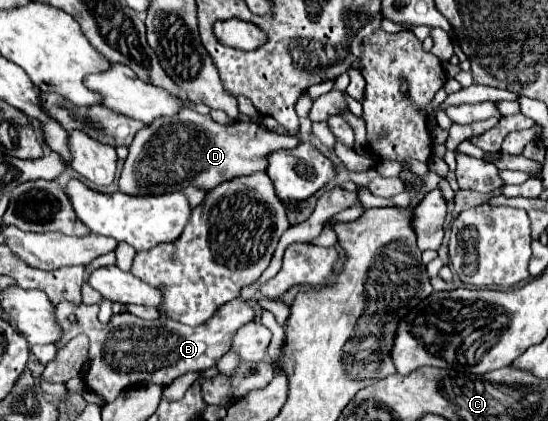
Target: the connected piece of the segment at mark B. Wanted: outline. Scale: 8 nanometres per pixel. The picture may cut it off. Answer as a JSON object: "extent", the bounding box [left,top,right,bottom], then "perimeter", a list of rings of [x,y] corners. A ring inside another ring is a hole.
{"extent":[57,298,255,402],"perimeter":[[[237,298],[235,302],[229,302],[211,318],[211,322],[205,322],[203,326],[185,326],[181,322],[169,320],[161,316],[159,320],[141,320],[129,312],[115,314],[109,324],[101,324],[97,320],[97,306],[71,306],[69,302],[63,302],[57,306],[57,320],[61,328],[65,328],[67,340],[59,342],[57,348],[65,346],[75,332],[83,332],[89,336],[89,368],[85,372],[85,384],[95,390],[105,402],[109,398],[117,398],[123,388],[135,384],[135,382],[173,382],[175,378],[187,374],[187,372],[201,372],[211,366],[215,366],[221,356],[225,356],[231,350],[235,332],[255,320],[255,310],[251,304],[243,298]],[[69,316],[77,316],[77,324],[69,322]]]}

